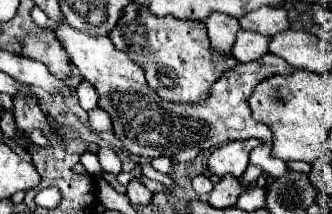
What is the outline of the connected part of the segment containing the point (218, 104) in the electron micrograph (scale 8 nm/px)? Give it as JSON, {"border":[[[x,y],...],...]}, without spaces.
{"border":[[[65,21],[55,29],[55,35],[65,45],[71,63],[95,87],[99,95],[99,109],[111,117],[113,135],[129,153],[139,157],[169,157],[175,163],[189,163],[205,149],[219,147],[227,141],[257,137],[263,143],[250,153],[250,163],[261,167],[271,177],[281,177],[287,171],[285,162],[271,155],[271,129],[253,119],[247,103],[255,85],[263,79],[277,73],[293,73],[293,67],[287,65],[287,61],[281,57],[265,55],[255,63],[237,63],[209,87],[207,99],[197,103],[171,103],[169,109],[169,105],[163,107],[161,97],[147,85],[141,65],[129,61],[123,51],[115,49],[109,37],[91,37],[87,33],[71,29]]]}

